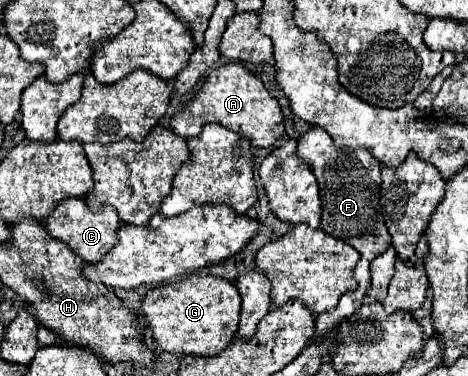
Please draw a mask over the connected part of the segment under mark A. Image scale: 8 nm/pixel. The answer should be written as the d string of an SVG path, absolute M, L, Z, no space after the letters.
M226 64L210 70L194 98L172 116L170 130L188 140L192 136L198 136L200 128L208 122L222 124L224 128L248 138L252 146L258 148L272 146L284 134L284 114L278 100L242 64Z

